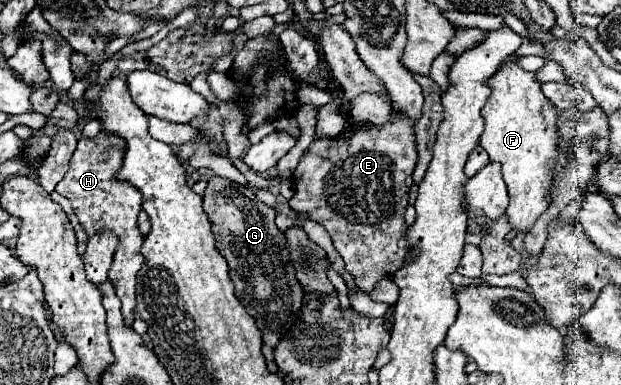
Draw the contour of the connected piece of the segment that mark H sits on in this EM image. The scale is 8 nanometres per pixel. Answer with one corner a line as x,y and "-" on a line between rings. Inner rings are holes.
100,132
96,138
80,138
78,140
78,148
70,160
70,168
66,172
66,176
56,184
56,192
66,196
72,202
74,214
80,220
86,236
94,236
98,232
104,230
112,230
118,236
118,250
114,254
114,262
110,268
110,280
116,288
118,298
122,300
122,314
124,314
124,322
128,326
132,326
134,316
132,316
132,308
136,306
136,274
144,262
142,254
140,254
140,246
144,242
144,236
138,230
136,218
142,210
142,192
134,190
128,182
120,182
116,178
116,170
122,168
122,154
126,152
126,142
122,142
122,138
112,136
112,134
104,134
-
106,146
122,146
120,154
118,150
110,156
104,158
102,156
102,148

